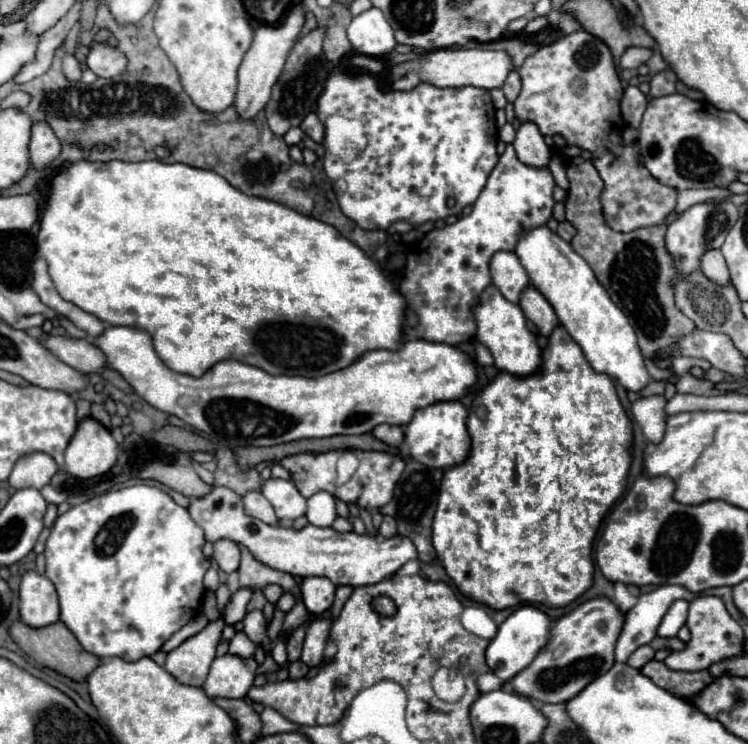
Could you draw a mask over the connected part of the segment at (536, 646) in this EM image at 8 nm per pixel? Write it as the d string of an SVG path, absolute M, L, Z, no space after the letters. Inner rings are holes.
M522 606L518 610L514 610L500 626L496 636L490 640L488 648L486 648L486 664L488 668L502 680L508 682L512 676L516 676L522 668L526 668L534 656L546 646L548 642L548 632L550 632L550 618L534 608L534 606Z

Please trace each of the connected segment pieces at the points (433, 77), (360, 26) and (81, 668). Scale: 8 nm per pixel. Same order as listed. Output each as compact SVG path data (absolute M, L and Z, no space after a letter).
M456 48L456 50L434 50L428 56L422 56L418 60L402 62L392 66L388 78L392 82L392 90L408 92L414 90L420 82L428 82L436 88L462 88L462 86L478 86L486 90L500 88L512 70L512 62L506 52L490 52L480 48Z
M370 8L360 16L352 18L348 26L348 40L358 54L384 58L396 48L396 38L392 26L380 10Z
M14 622L10 626L10 636L14 638L14 642L22 648L24 654L28 654L30 658L34 658L40 666L46 666L46 668L52 668L76 682L84 682L92 670L96 670L96 666L100 666L100 658L94 656L94 654L88 654L76 640L76 636L62 624L62 622L56 622L52 626L46 626L46 628L30 628L22 622Z

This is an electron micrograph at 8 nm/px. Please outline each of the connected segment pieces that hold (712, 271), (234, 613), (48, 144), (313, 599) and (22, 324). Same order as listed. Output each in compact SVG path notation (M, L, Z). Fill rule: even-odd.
M708 250L702 256L702 274L720 284L720 286L728 286L730 284L730 274L728 274L728 266L724 262L724 256L720 254L720 250Z
M240 588L238 592L232 594L232 598L228 600L222 616L224 616L224 622L228 626L240 622L244 616L246 616L246 606L250 602L250 596L252 596L252 590L250 588Z
M38 122L32 126L30 140L30 162L36 170L46 170L60 156L60 140L54 136L48 124Z
M310 576L310 578L304 578L300 590L302 590L302 600L304 600L308 612L322 614L332 606L336 586L328 578Z
M30 315L20 318L20 321L15 323L12 327L17 330L26 330L32 327L41 327L45 321L45 318L40 315Z

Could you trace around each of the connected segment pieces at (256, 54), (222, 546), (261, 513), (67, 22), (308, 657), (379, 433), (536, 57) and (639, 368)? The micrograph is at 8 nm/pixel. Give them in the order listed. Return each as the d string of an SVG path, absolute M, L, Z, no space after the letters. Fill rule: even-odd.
M296 6L288 12L288 16L284 18L284 22L280 26L258 26L256 28L254 42L248 48L248 52L240 64L240 70L238 70L238 92L236 92L234 108L240 114L240 118L252 120L268 104L270 90L276 84L276 78L280 76L280 72L284 68L286 56L298 38L302 24L304 24L304 10L302 10L302 6Z
M218 540L214 544L214 562L224 572L234 572L240 564L240 550L238 544L232 540Z
M250 492L250 494L246 494L246 496L242 498L242 502L244 502L244 508L246 508L246 512L248 512L250 516L254 516L254 518L270 524L270 526L276 526L276 524L278 524L278 518L276 518L276 514L274 514L274 510L272 510L272 504L270 504L260 492Z
M70 10L70 14L56 24L56 28L48 30L46 34L40 36L40 42L36 46L36 56L32 62L24 64L20 68L20 72L16 74L16 78L12 78L12 82L16 84L24 84L40 74L46 74L50 64L52 64L52 58L54 58L54 52L58 50L58 46L64 42L68 30L78 22L78 10ZM72 14L72 16L70 16Z
M326 612L324 618L316 618L308 632L306 632L306 640L304 640L304 650L302 650L302 662L308 668L316 668L320 666L322 658L324 658L324 646L326 646L326 636L328 636L328 628L330 628L330 614Z
M388 424L376 426L376 430L374 430L372 434L374 434L378 440L382 440L382 442L386 442L386 444L390 444L390 446L398 446L398 444L404 442L404 430L402 430L400 426L388 426Z
M578 30L570 36L564 36L562 40L542 46L536 54L528 56L526 62L520 66L520 78L522 78L522 92L514 102L514 112L516 118L524 122L536 122L538 130L544 136L554 136L560 134L566 138L570 146L584 148L592 152L594 158L594 168L598 170L600 178L604 180L604 188L600 192L600 202L602 202L602 216L604 222L616 230L616 232L632 232L636 228L648 228L648 226L658 226L662 224L676 208L676 196L678 192L672 190L670 186L662 186L656 182L646 166L640 162L640 148L638 142L624 144L622 132L624 132L624 120L620 114L620 98L622 98L622 84L618 80L616 68L612 54L608 46L594 38L592 34Z
M540 226L524 234L514 252L526 268L532 286L552 304L564 330L582 348L592 368L608 374L626 390L640 392L646 388L652 378L644 366L636 332L632 330L628 318L624 318L624 312L608 298L608 292L600 286L588 262L578 256L558 234L550 232L548 226Z

